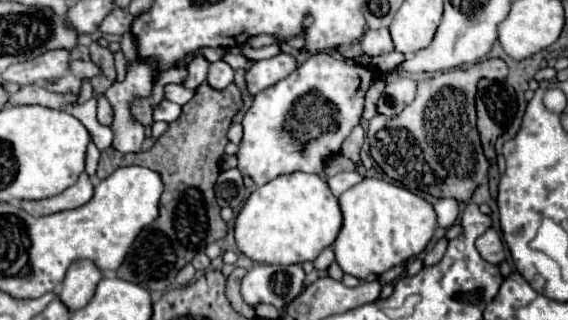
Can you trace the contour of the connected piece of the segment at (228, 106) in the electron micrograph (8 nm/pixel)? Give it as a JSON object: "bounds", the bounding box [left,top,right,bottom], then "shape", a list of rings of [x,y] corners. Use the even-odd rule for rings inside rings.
{"bounds":[97,82,243,290],"shape":[[[207,82],[197,88],[197,94],[191,102],[183,106],[183,114],[171,122],[169,130],[159,136],[147,152],[121,154],[115,148],[101,152],[97,178],[107,178],[119,166],[147,166],[161,172],[165,192],[161,196],[159,218],[141,230],[133,242],[125,262],[117,268],[117,276],[129,282],[139,284],[147,290],[167,290],[173,284],[173,278],[185,264],[193,260],[199,250],[205,250],[207,244],[225,238],[227,224],[221,218],[221,206],[215,200],[215,182],[221,172],[219,164],[227,140],[227,130],[235,114],[243,108],[241,92],[235,84],[229,84],[225,90],[213,90]]]}

